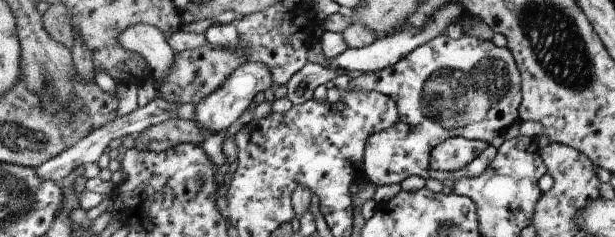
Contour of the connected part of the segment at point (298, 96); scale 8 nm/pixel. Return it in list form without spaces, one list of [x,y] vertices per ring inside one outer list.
[[[307,63],[287,83],[287,97],[293,105],[306,103],[308,100],[314,99],[317,87],[334,81],[338,76],[338,73],[334,73],[332,67],[327,69],[319,64]]]

